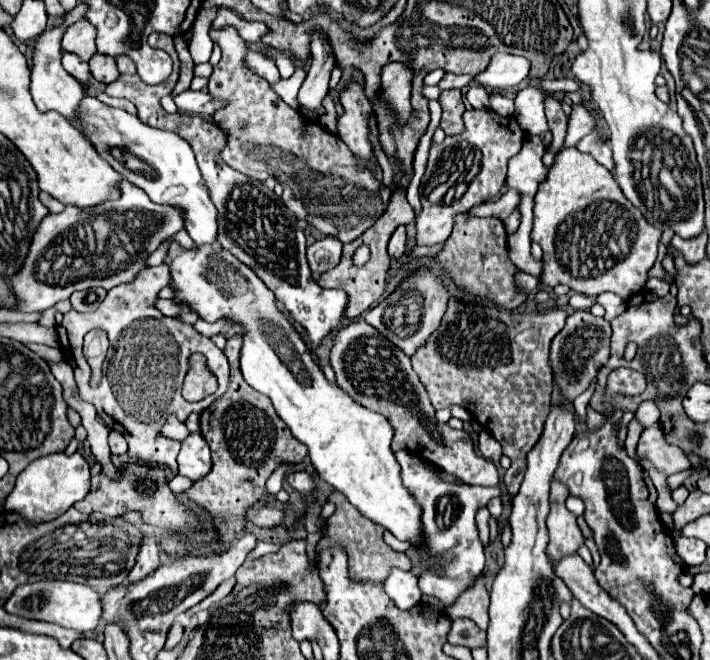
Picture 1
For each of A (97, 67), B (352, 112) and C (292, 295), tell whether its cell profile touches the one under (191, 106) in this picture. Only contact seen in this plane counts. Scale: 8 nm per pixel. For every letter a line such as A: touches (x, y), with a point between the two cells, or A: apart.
A: apart
B: apart
C: touches (195, 114)

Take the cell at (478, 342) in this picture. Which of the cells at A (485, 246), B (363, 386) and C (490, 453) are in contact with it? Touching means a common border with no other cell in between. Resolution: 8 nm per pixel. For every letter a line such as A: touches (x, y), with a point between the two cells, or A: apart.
A: touches (500, 307)
B: touches (423, 385)
C: touches (494, 438)

